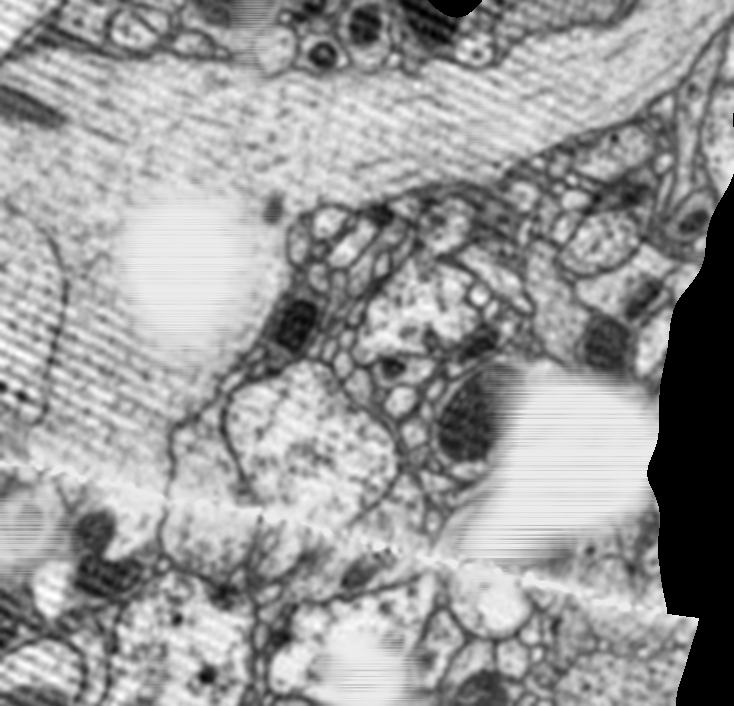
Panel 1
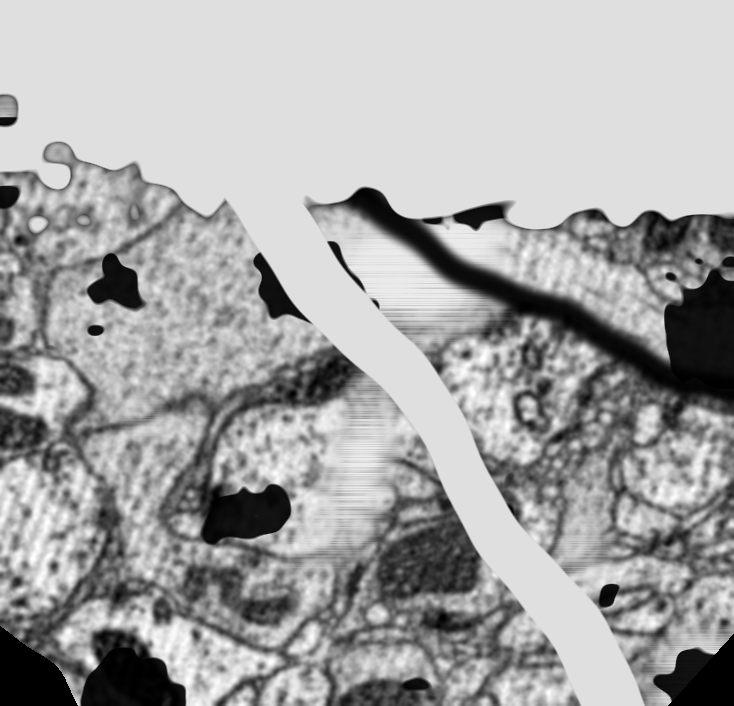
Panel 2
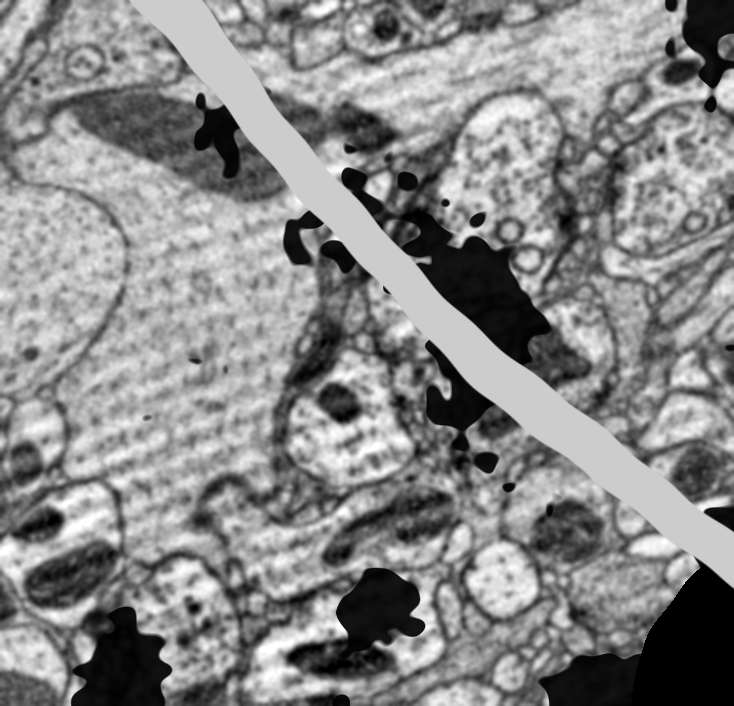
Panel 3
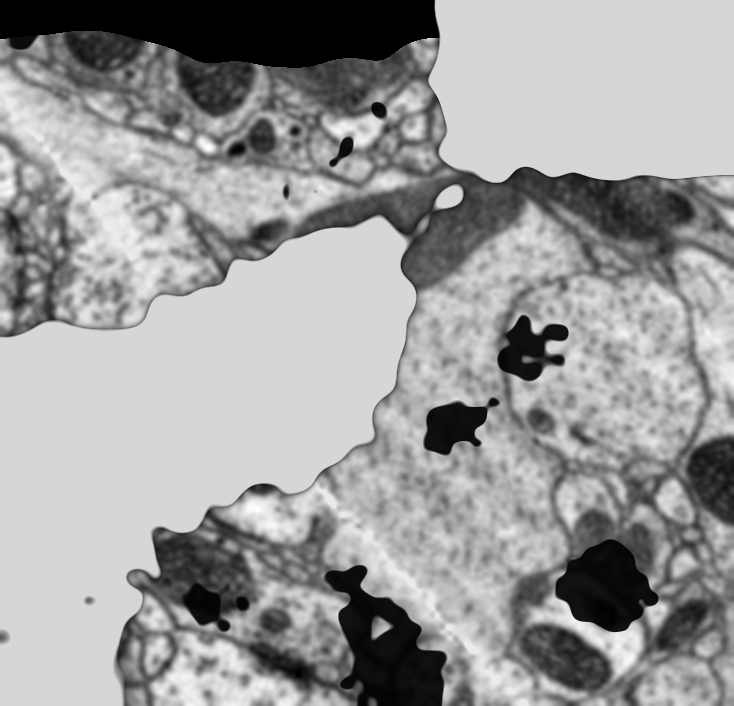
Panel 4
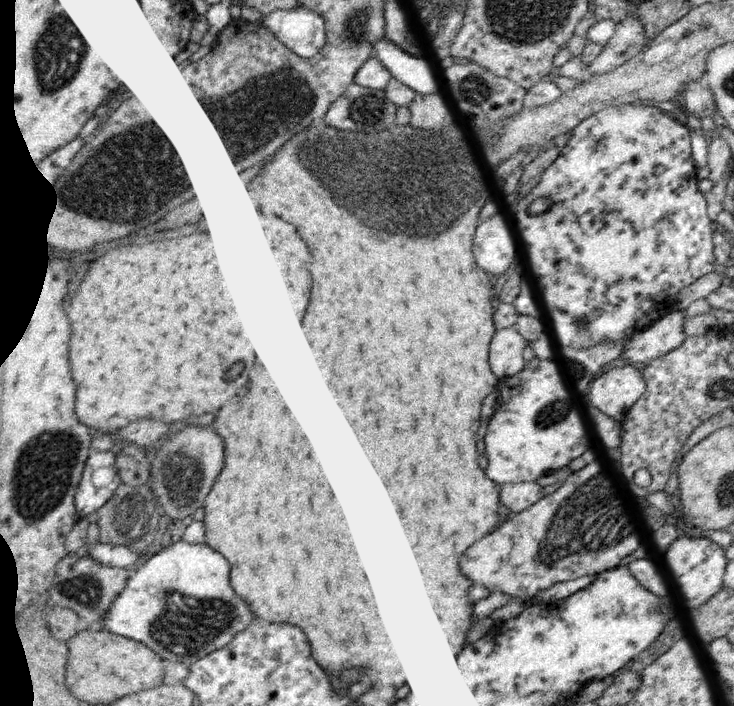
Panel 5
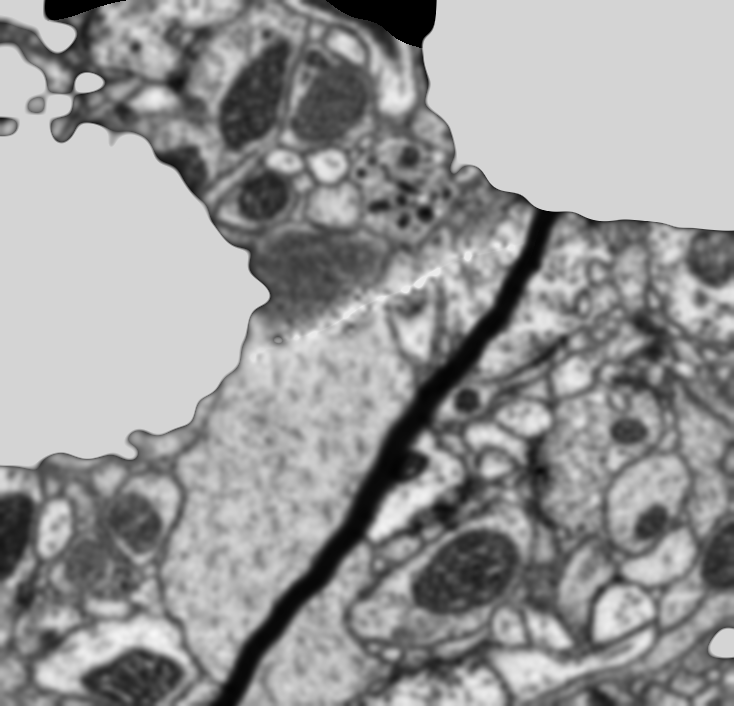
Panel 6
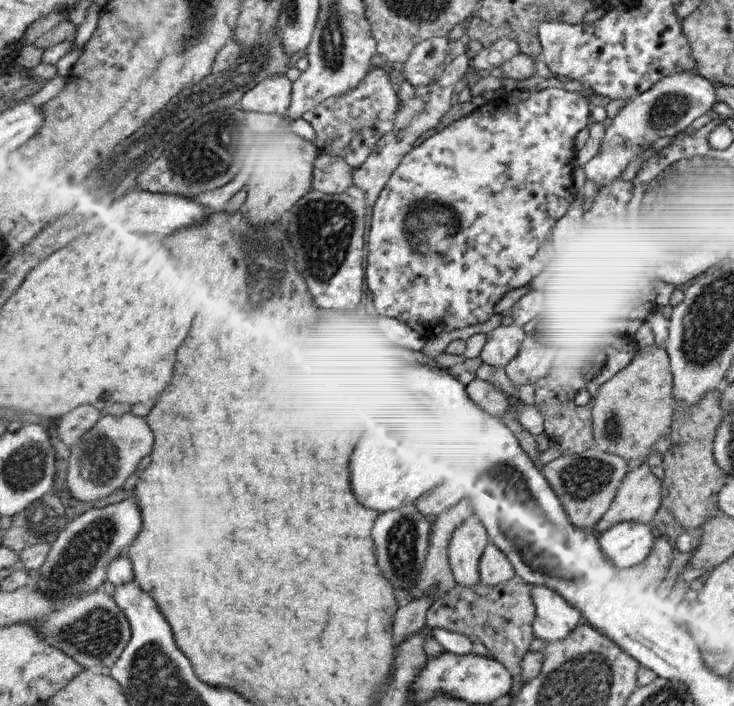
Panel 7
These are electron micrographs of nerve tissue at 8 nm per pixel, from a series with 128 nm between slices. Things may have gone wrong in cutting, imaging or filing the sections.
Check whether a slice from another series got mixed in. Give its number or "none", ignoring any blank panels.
none

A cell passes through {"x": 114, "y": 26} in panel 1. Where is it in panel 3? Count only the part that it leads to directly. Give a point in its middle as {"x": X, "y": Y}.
{"x": 226, "y": 10}

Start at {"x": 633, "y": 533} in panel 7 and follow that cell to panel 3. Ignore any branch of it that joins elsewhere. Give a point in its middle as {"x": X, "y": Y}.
{"x": 501, "y": 579}

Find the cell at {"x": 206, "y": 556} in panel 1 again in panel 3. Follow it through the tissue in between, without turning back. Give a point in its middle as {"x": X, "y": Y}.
{"x": 405, "y": 525}

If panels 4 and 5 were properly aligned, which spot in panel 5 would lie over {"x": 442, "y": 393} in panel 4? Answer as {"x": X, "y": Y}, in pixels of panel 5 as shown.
{"x": 362, "y": 326}

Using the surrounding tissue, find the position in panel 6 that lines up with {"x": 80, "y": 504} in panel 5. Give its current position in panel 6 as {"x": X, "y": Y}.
{"x": 38, "y": 555}

